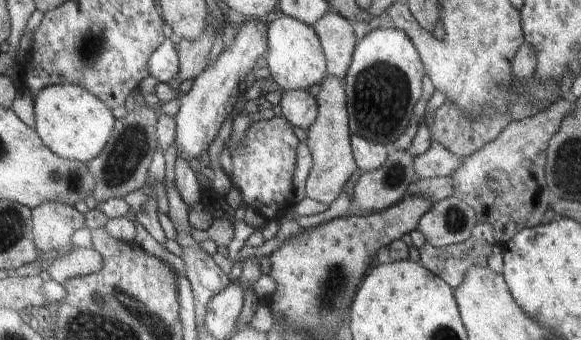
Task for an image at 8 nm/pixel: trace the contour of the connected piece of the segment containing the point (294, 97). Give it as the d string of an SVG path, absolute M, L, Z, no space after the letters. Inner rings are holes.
M284 91L281 107L283 115L304 131L318 119L318 101L308 91Z

